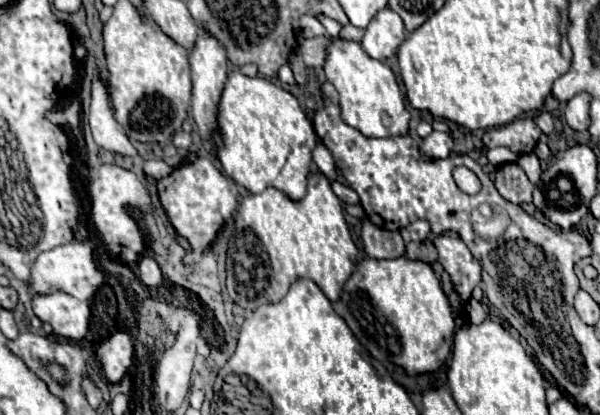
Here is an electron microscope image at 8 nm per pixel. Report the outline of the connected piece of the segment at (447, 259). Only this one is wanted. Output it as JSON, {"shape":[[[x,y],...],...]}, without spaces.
{"shape":[[[438,235],[432,243],[438,249],[440,263],[450,275],[456,293],[464,301],[468,301],[472,295],[472,289],[480,283],[478,259],[474,259],[470,249],[456,235]]]}

